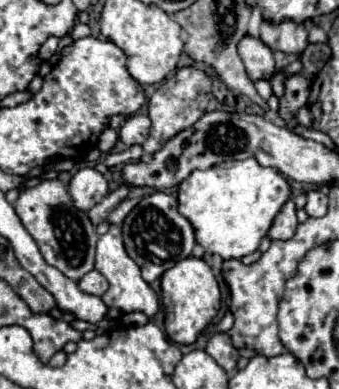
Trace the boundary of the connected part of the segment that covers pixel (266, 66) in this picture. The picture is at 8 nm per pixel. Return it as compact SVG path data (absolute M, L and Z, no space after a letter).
M247 34L237 44L237 52L239 52L251 80L259 80L259 78L269 80L271 78L271 74L275 70L275 60L273 60L273 50L269 46L265 46L265 42Z

